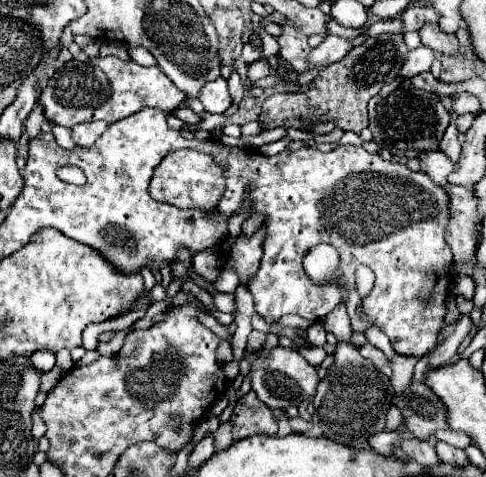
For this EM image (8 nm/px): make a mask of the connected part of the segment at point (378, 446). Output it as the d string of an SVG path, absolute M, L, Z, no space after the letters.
M393 430L393 432L381 432L381 434L375 434L375 436L371 436L369 438L369 444L371 444L371 448L377 452L377 454L381 454L381 456L393 456L393 444L395 444L395 440L399 438L401 434L397 432L397 430Z

